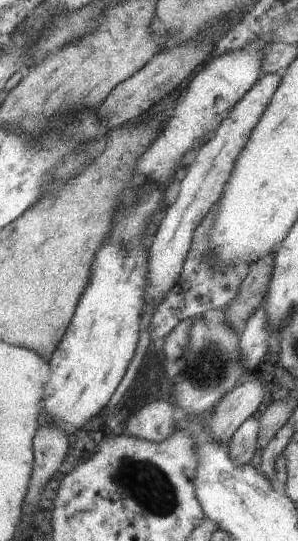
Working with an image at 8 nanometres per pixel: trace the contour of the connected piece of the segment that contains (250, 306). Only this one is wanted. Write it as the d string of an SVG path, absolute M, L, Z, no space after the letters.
M275 252L247 266L238 296L225 309L225 322L238 334L244 333L247 321L263 305L274 266Z

